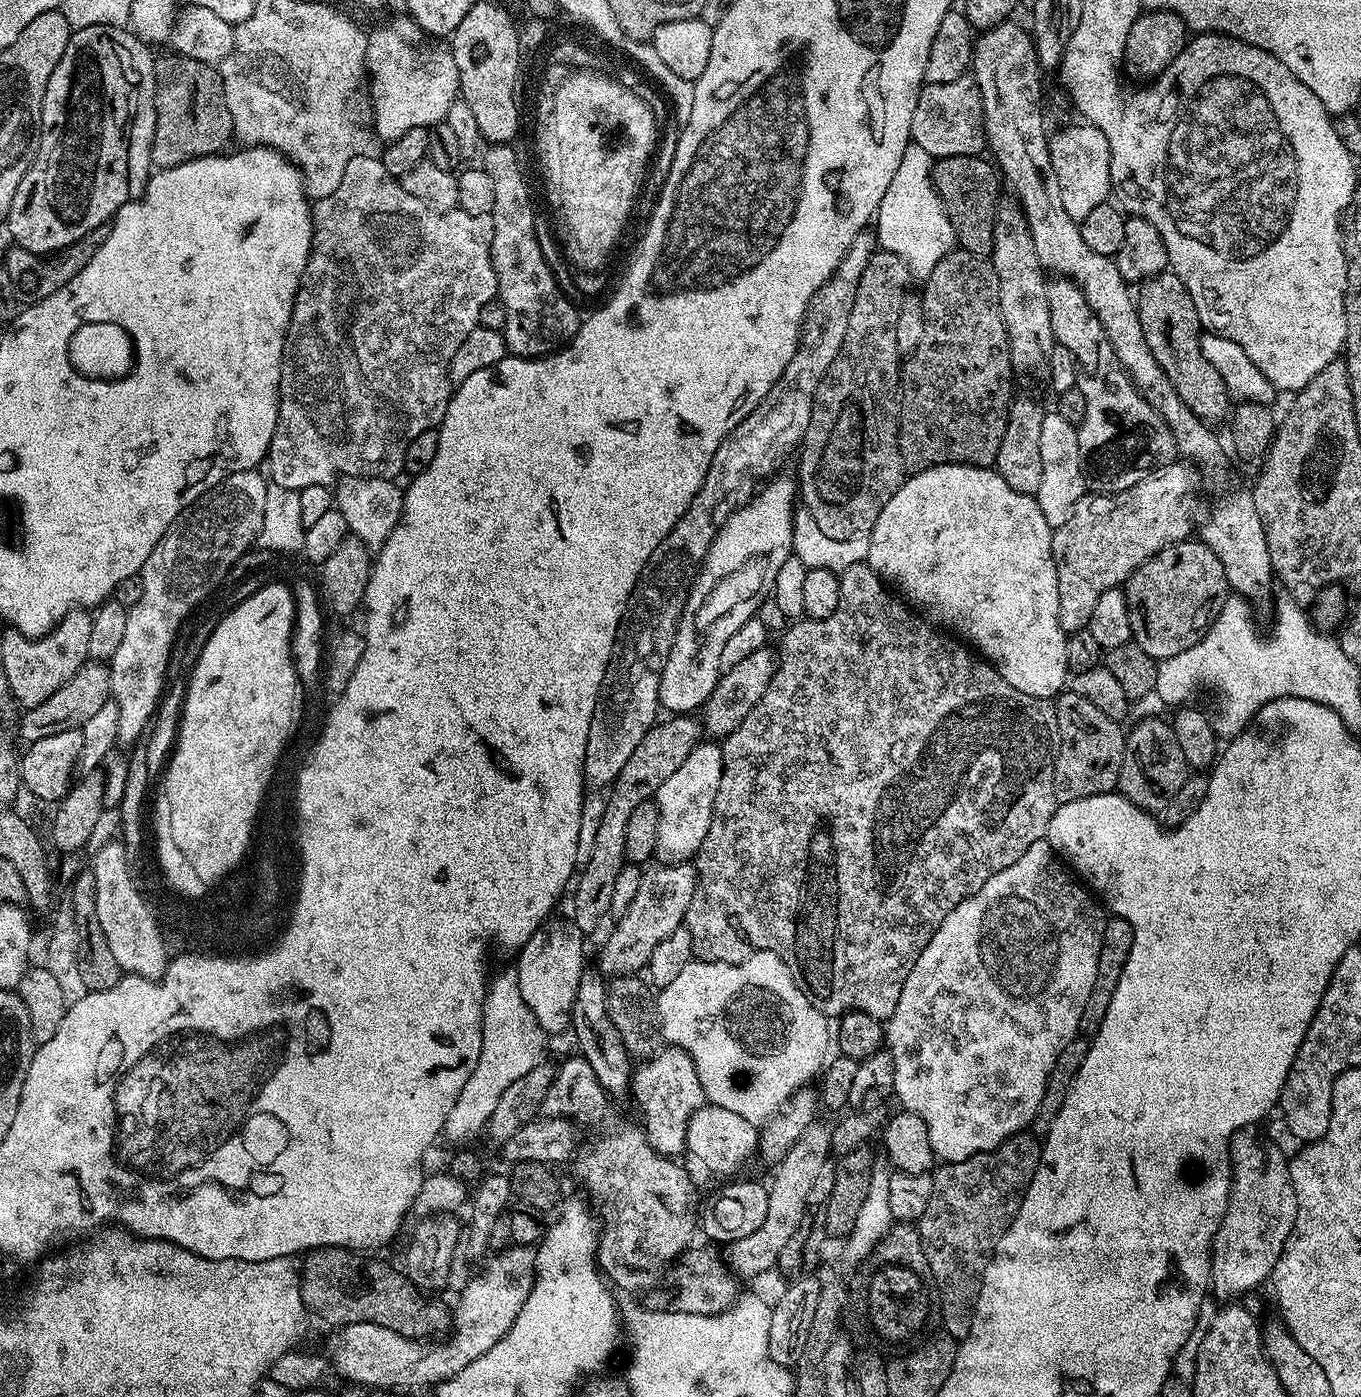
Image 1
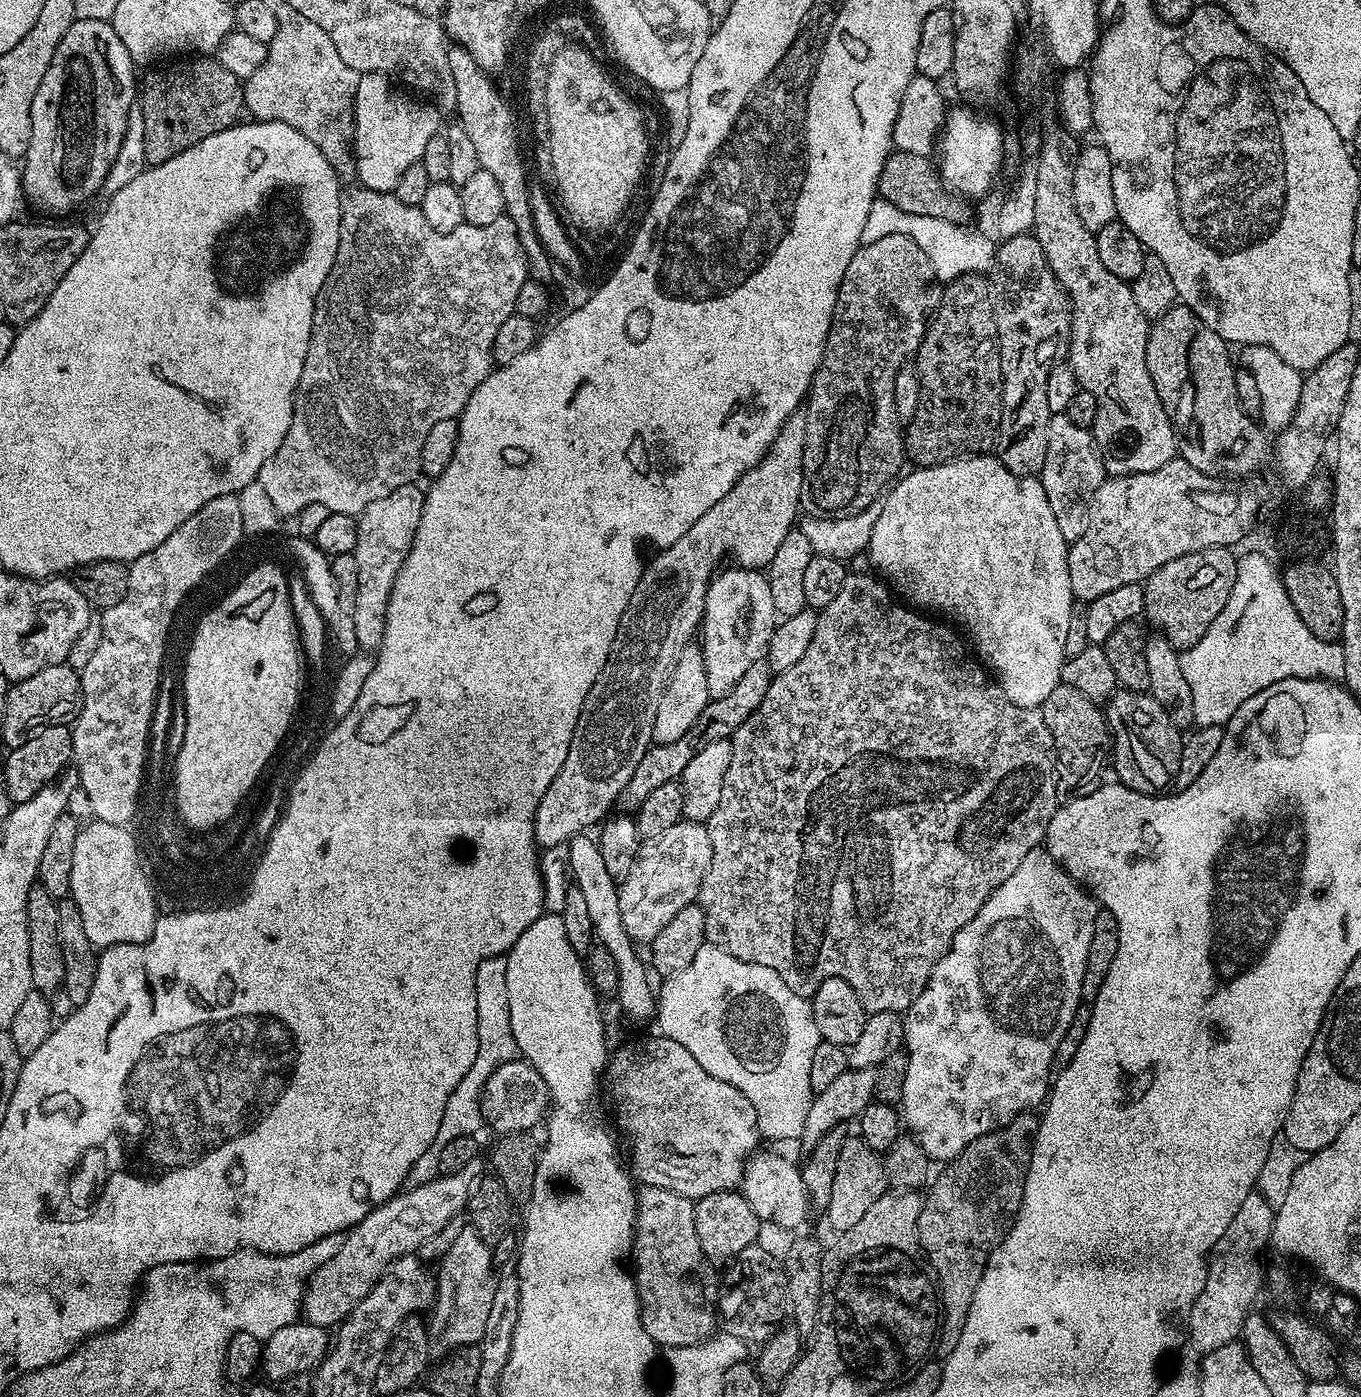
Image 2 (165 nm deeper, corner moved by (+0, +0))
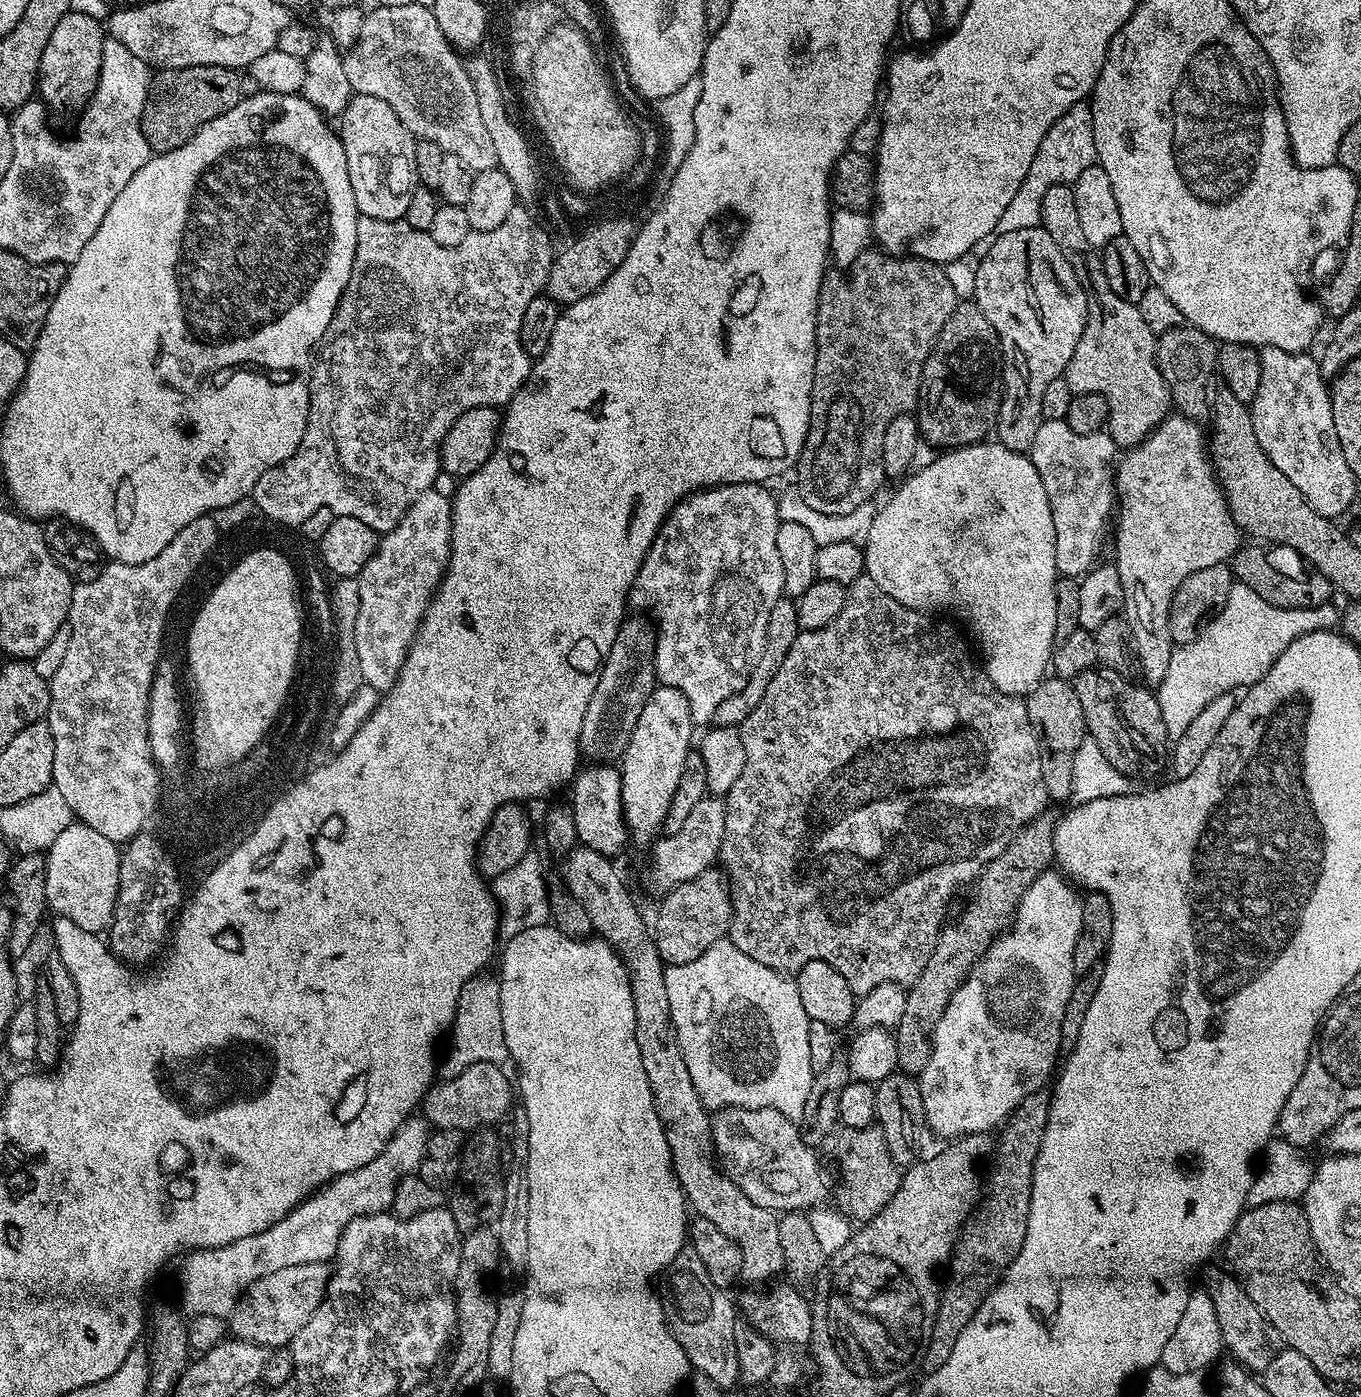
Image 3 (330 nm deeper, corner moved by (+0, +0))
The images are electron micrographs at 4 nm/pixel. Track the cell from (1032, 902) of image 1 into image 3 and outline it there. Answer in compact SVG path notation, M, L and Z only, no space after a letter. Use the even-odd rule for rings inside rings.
M1059 871L1040 873L1022 894L1010 927L992 941L987 954L976 961L958 990L952 993L942 1018L932 1031L932 1053L918 1077L924 1119L931 1131L933 1128L938 1135L947 1138L992 1132L999 1129L1030 1094L1047 1085L1044 1083L1048 1075L1050 1080L1057 1067L1056 1056L1061 1055L1062 1014L1066 1014L1070 990L1074 990L1078 979L1074 970L1074 942L1078 942L1082 930L1083 905L1081 893Z

